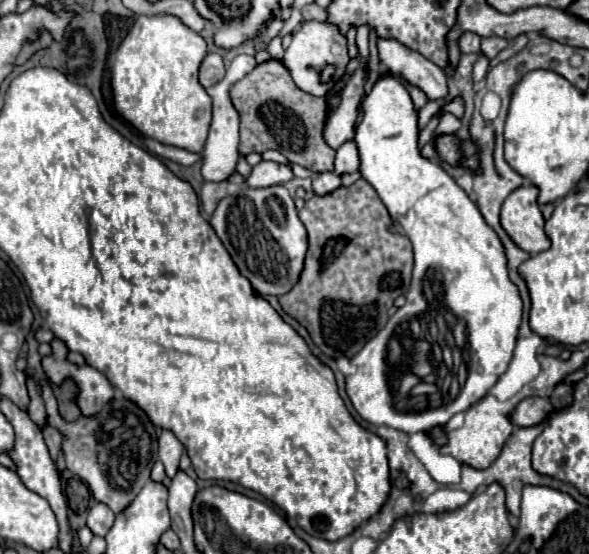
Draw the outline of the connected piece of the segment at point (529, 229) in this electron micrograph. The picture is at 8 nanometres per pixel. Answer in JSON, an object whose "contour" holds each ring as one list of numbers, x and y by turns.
{"contour":[[521,186,513,190,501,208,501,226,511,240,529,254,539,254,551,246,543,230,543,216,537,204,539,190,535,186]]}

